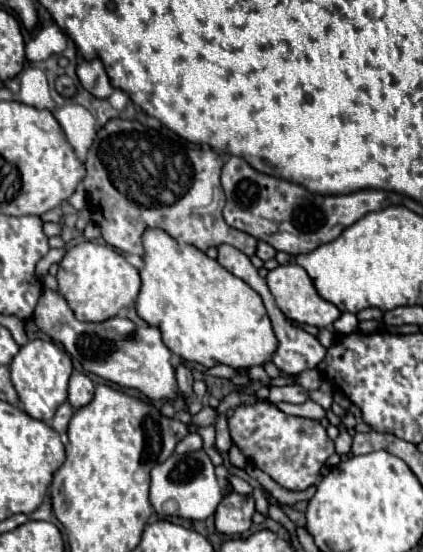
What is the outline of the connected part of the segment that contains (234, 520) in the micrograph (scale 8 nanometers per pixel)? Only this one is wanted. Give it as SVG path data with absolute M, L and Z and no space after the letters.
M229 490L223 494L215 510L215 528L221 534L243 534L251 528L255 514L255 498L251 494L237 494Z

